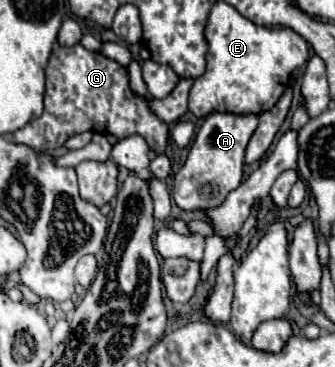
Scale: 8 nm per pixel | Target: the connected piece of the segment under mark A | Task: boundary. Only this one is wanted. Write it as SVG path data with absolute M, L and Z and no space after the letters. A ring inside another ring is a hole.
M212 113L200 127L184 167L172 177L172 197L184 211L208 211L222 205L244 177L244 157L250 137L258 127L258 115Z

